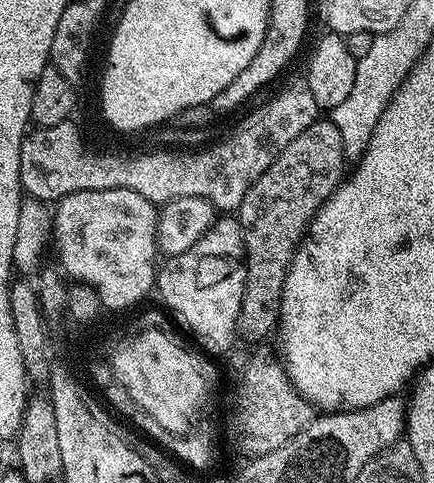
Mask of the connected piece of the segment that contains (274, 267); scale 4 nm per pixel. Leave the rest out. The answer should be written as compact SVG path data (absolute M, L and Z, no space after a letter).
M319 118L312 126L308 126L308 130L304 130L304 134L288 142L286 149L274 159L272 166L268 166L268 170L264 170L264 174L256 178L248 194L244 194L240 206L236 209L236 219L242 231L242 241L246 251L246 285L238 315L238 336L241 339L262 342L269 332L271 335L275 331L278 323L278 301L282 299L286 271L290 268L294 252L302 243L302 237L310 227L310 221L318 213L318 207L333 194L334 189L343 179L342 160L346 159L340 131L330 118Z

